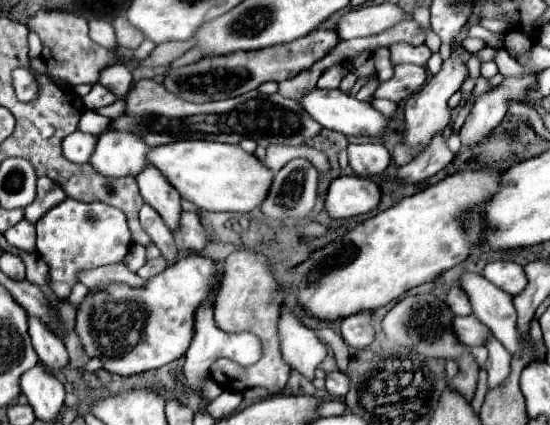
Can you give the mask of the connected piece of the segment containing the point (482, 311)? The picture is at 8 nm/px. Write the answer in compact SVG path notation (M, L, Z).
M462 273L458 285L470 299L472 315L486 325L512 355L530 345L530 339L520 341L516 329L516 309L508 293L496 289L480 273Z

